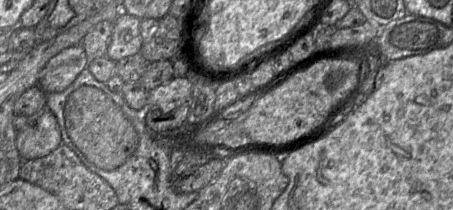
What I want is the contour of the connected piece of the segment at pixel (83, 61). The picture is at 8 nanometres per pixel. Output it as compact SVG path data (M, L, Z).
M81 44L65 48L46 63L38 86L45 93L62 92L87 65L88 57Z

